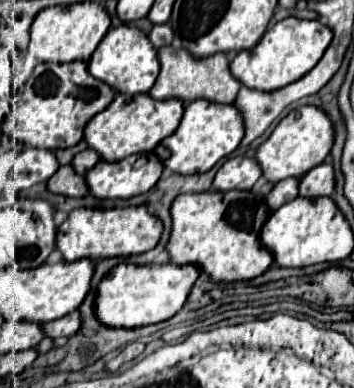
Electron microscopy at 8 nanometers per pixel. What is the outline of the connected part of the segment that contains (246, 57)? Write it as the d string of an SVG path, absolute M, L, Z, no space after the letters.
M290 16L268 28L262 40L256 44L256 48L238 52L238 56L230 62L230 70L232 76L238 78L244 86L272 92L308 74L316 66L316 62L320 62L330 42L332 42L332 30L328 30L328 26L324 26L322 22L300 20L296 16Z

